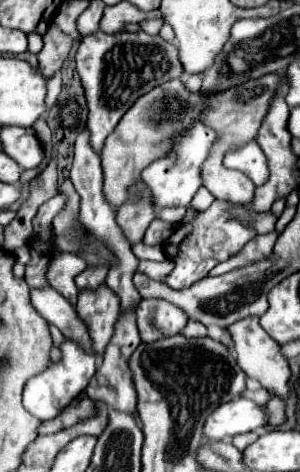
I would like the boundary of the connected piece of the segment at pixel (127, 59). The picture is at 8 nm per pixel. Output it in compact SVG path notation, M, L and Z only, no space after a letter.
M97 31L85 35L79 43L75 61L89 105L91 145L97 153L101 153L107 135L115 129L119 119L139 95L145 95L153 87L157 87L161 83L161 77L165 77L163 81L183 77L183 65L179 61L177 45L161 39L159 35L147 35L145 31L119 31L113 35Z

